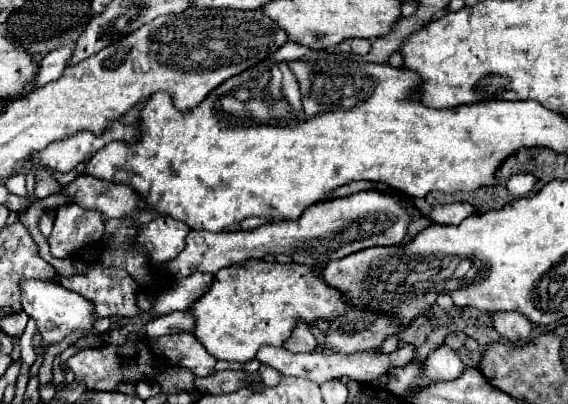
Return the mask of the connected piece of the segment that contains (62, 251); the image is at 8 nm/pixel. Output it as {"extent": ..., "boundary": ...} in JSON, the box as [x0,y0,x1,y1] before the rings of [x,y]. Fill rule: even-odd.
{"extent":[49,205,105,257],"boundary":[[[79,205],[59,207],[57,217],[55,217],[55,225],[53,225],[53,233],[49,237],[51,255],[53,257],[69,257],[69,255],[85,249],[91,241],[97,243],[101,239],[101,235],[103,235],[103,225],[105,225],[105,219],[97,211],[85,211]]]}

